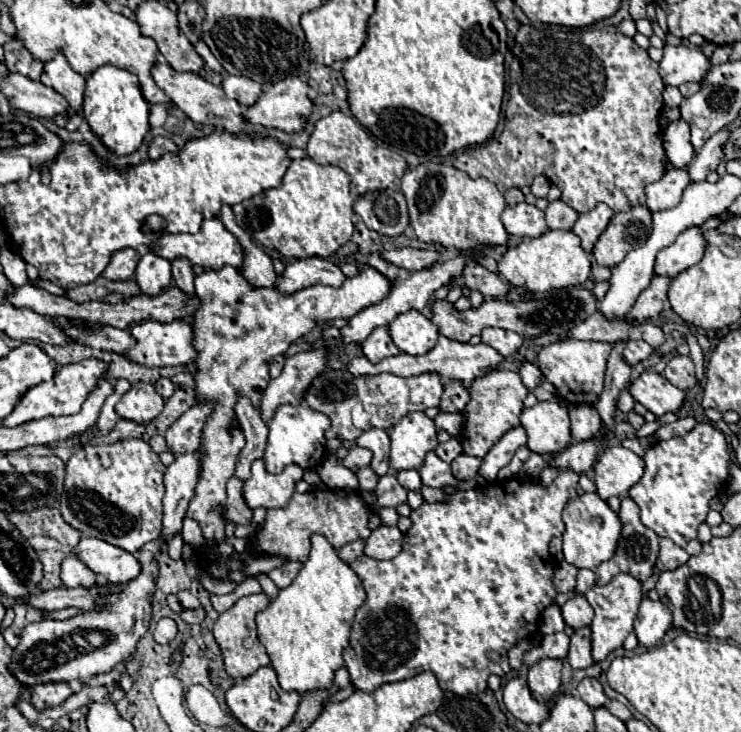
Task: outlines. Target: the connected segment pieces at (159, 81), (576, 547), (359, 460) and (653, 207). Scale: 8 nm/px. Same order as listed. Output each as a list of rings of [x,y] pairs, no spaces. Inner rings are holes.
[[[154,63],[152,67],[152,77],[156,81],[156,85],[168,95],[168,99],[182,111],[186,113],[192,121],[202,123],[202,125],[214,125],[214,127],[222,127],[228,133],[240,133],[240,127],[246,123],[242,119],[242,105],[236,101],[230,101],[222,87],[212,85],[210,81],[202,79],[196,73],[178,73],[174,71],[168,63]]]
[[[580,493],[576,499],[568,501],[562,515],[566,523],[566,531],[562,535],[564,539],[564,559],[578,569],[592,569],[596,571],[600,563],[612,559],[612,553],[616,553],[616,545],[620,539],[620,517],[616,511],[610,509],[610,505],[600,499],[598,493]]]
[[[354,447],[354,449],[350,449],[348,455],[342,459],[342,465],[348,467],[350,471],[358,471],[358,469],[370,465],[370,461],[372,461],[372,453],[368,453],[368,449],[364,449],[364,447]]]
[[[668,167],[666,175],[660,181],[656,181],[656,183],[648,185],[648,189],[644,189],[648,209],[654,213],[660,209],[670,209],[672,205],[678,205],[682,191],[686,189],[688,183],[690,183],[690,177],[688,177],[686,169]]]

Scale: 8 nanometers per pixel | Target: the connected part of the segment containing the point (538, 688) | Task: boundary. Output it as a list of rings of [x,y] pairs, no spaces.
[[[544,657],[536,665],[530,667],[528,679],[530,679],[530,691],[534,699],[548,701],[562,685],[562,659],[550,659]]]

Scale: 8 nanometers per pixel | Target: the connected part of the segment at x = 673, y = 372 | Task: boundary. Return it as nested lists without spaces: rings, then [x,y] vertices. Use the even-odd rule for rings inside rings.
[[[682,355],[672,357],[672,359],[666,363],[664,377],[666,377],[672,385],[676,385],[678,389],[684,389],[684,391],[696,387],[696,383],[698,383],[694,363],[692,363],[692,359],[690,359],[688,355],[686,355],[686,357],[682,357]]]

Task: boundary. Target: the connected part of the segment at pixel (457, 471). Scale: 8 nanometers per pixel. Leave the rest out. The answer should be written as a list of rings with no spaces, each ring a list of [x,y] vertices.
[[[462,453],[460,457],[456,457],[452,461],[452,473],[456,479],[472,479],[472,477],[476,477],[480,465],[482,465],[480,457],[472,457],[472,455]]]

